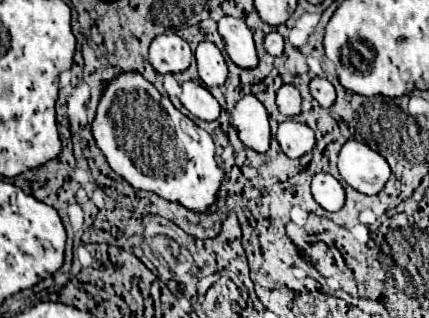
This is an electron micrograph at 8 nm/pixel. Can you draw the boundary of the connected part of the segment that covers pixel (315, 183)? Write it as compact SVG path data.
M319 172L311 178L311 194L313 194L315 202L329 212L339 210L345 202L343 186L339 184L337 178L333 178L331 174L325 174L325 172Z

